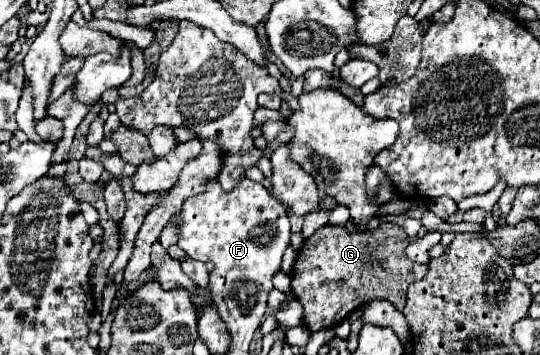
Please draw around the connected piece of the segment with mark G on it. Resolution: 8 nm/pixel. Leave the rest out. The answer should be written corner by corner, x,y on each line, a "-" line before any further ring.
391,222
379,224
375,230
367,230
367,232
349,232
345,226
333,226
333,224
319,228
301,246
301,252
295,260
291,274
293,294
303,306
303,326
309,328
311,332
333,328
349,312
361,308
371,300
389,300
397,310
403,310
407,286
415,280
421,280
427,274
427,264
417,264
405,256
407,246
409,246
409,236
401,226

